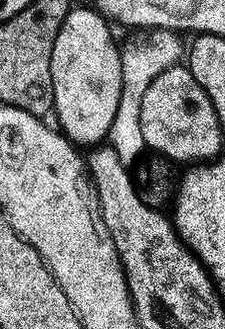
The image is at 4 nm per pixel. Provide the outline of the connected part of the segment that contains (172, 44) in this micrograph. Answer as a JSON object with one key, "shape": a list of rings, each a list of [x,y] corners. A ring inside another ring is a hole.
{"shape":[[[145,29],[132,36],[128,43],[120,46],[122,96],[118,100],[118,112],[114,112],[114,124],[110,124],[106,137],[107,145],[118,152],[118,160],[125,164],[133,164],[146,154],[142,136],[142,96],[146,96],[146,88],[150,88],[157,76],[166,72],[166,68],[177,65],[186,54],[185,43],[180,43],[181,35],[177,31]]]}

